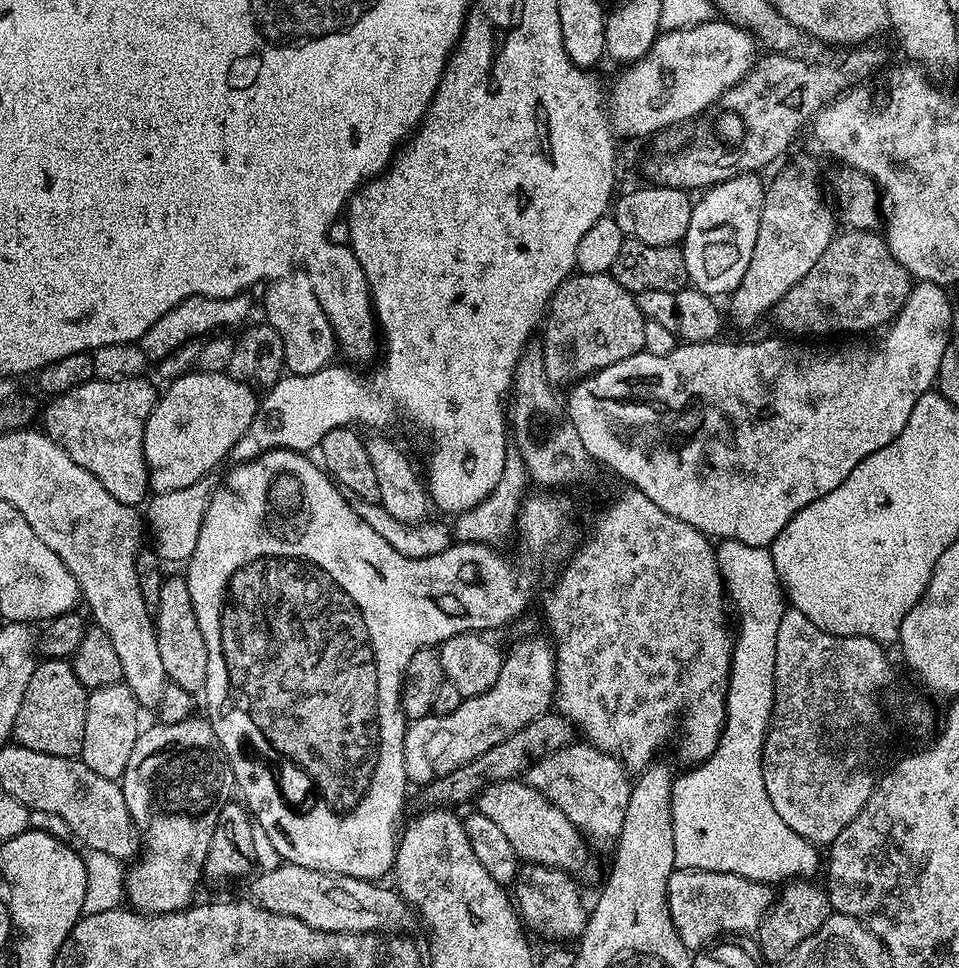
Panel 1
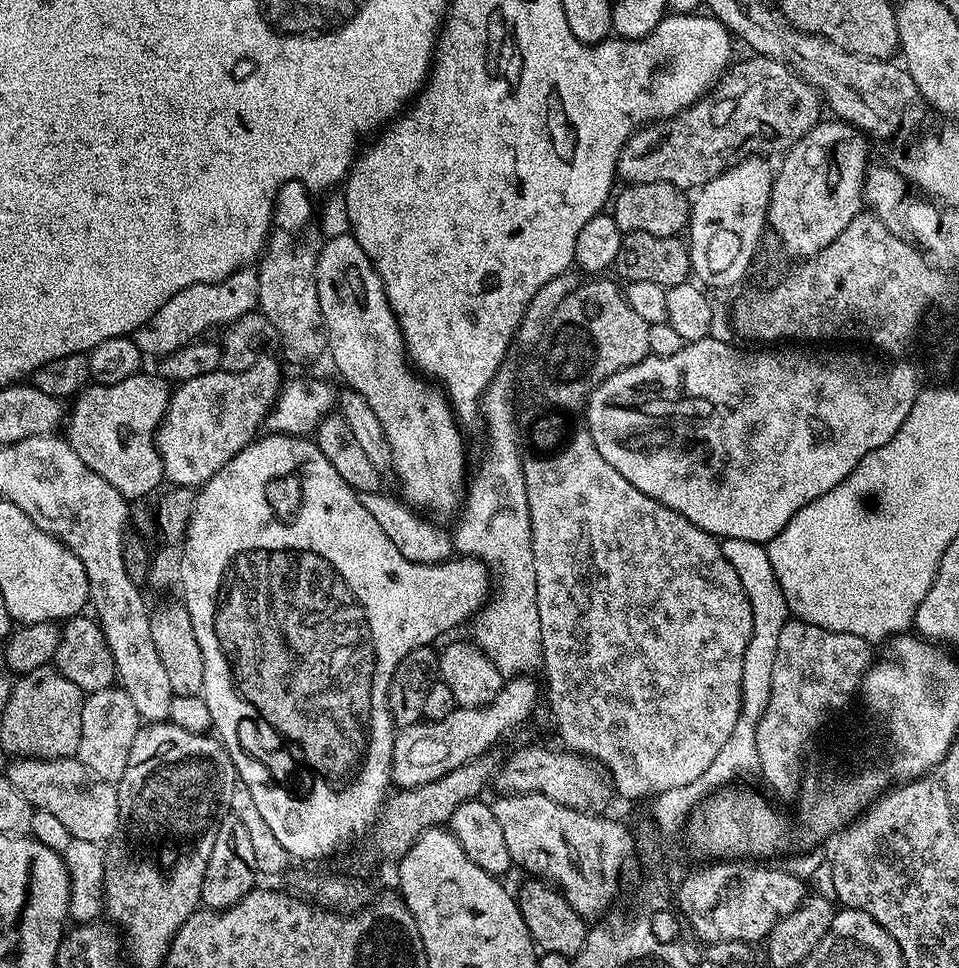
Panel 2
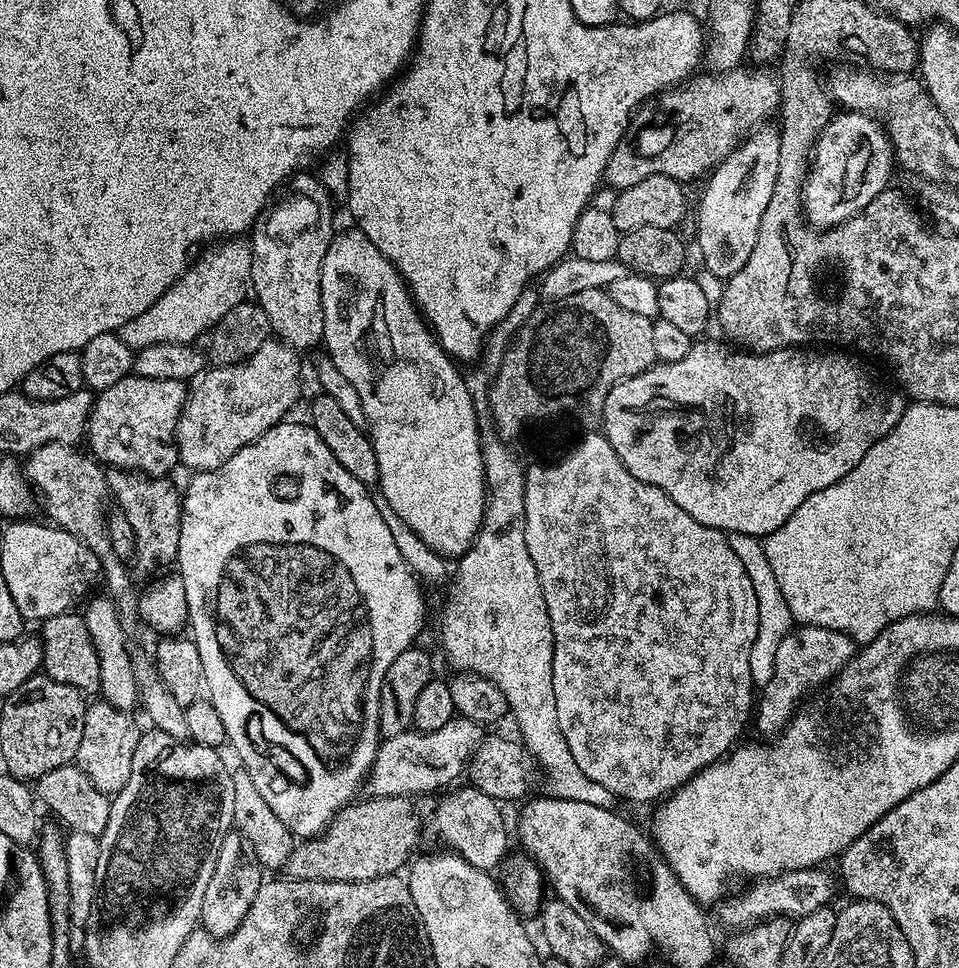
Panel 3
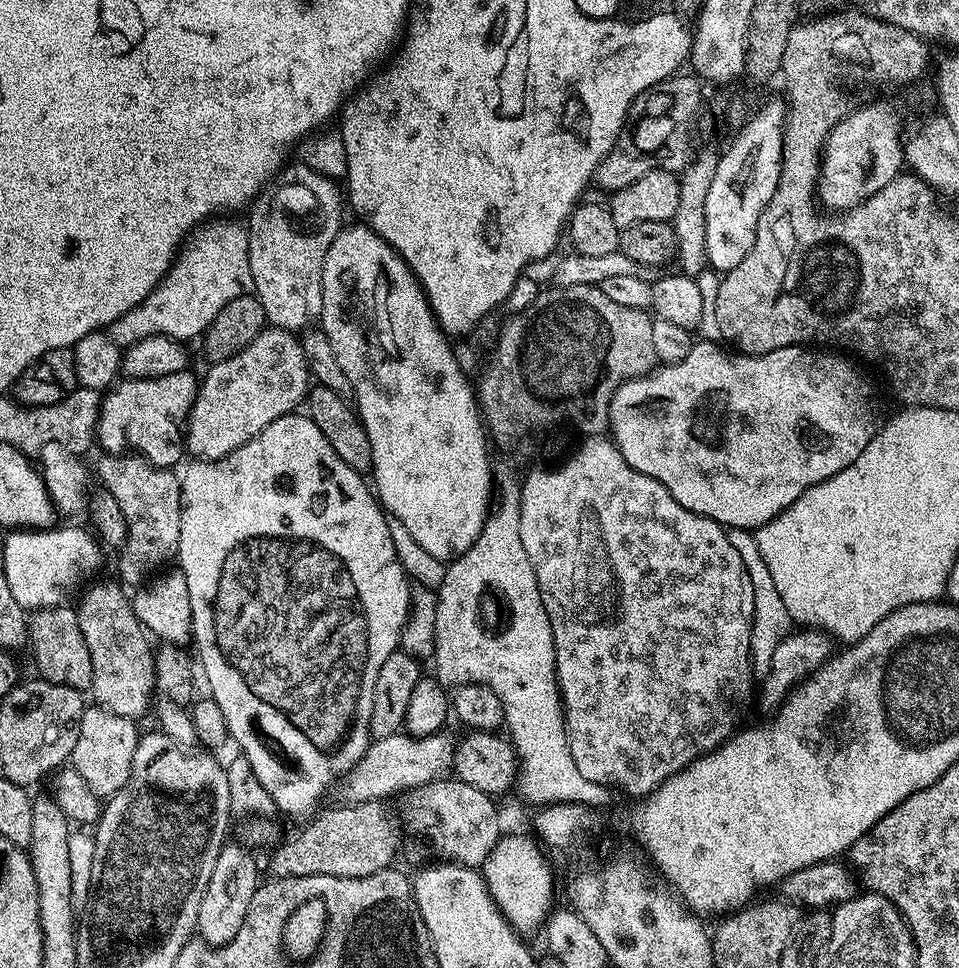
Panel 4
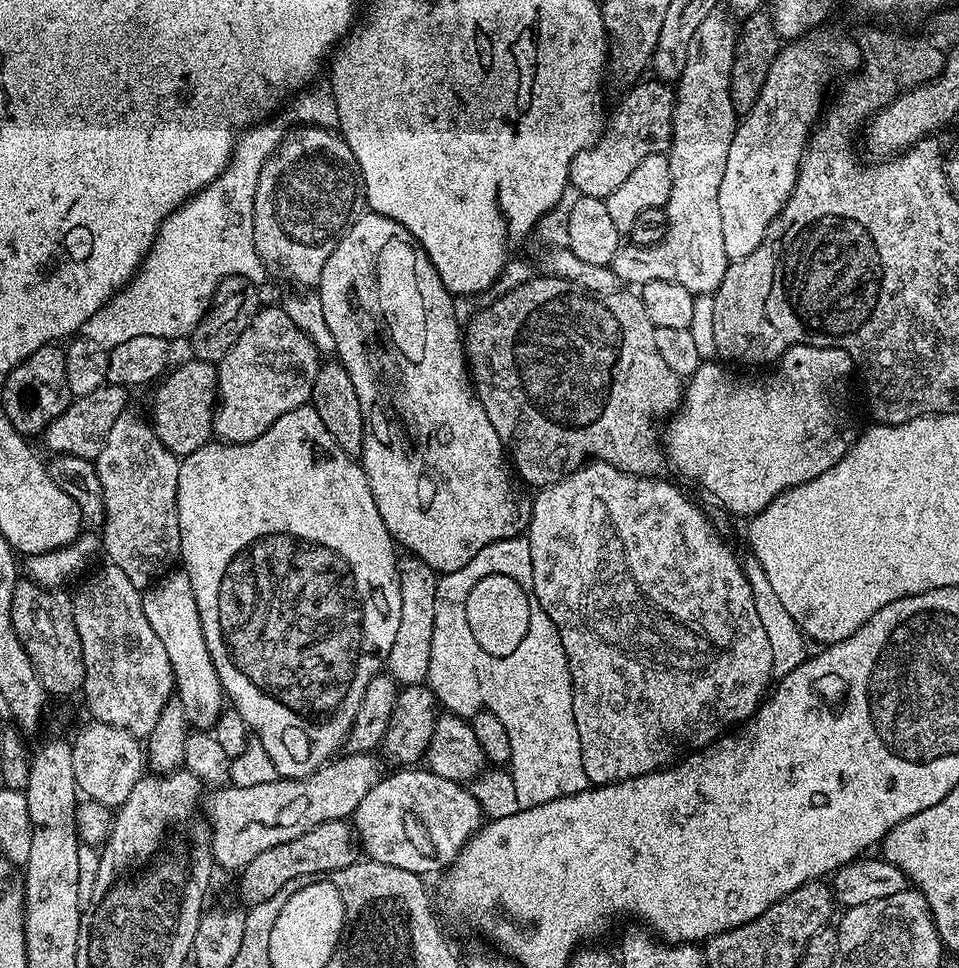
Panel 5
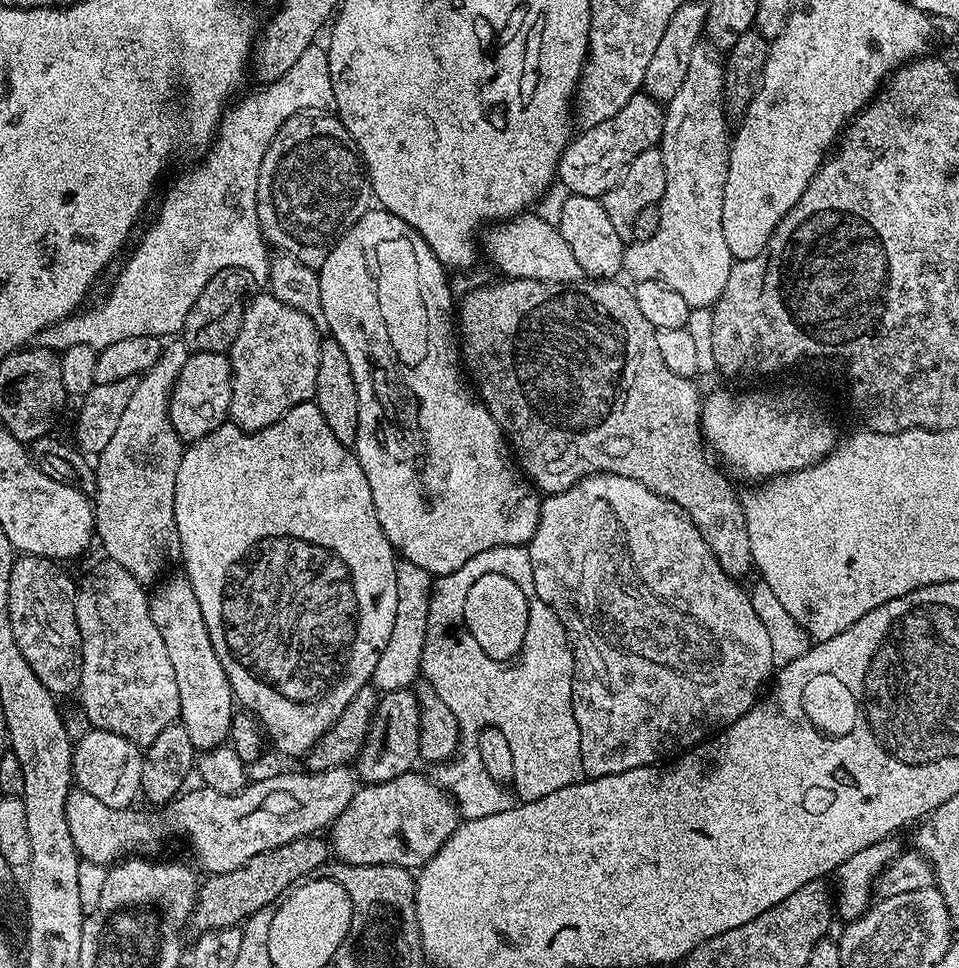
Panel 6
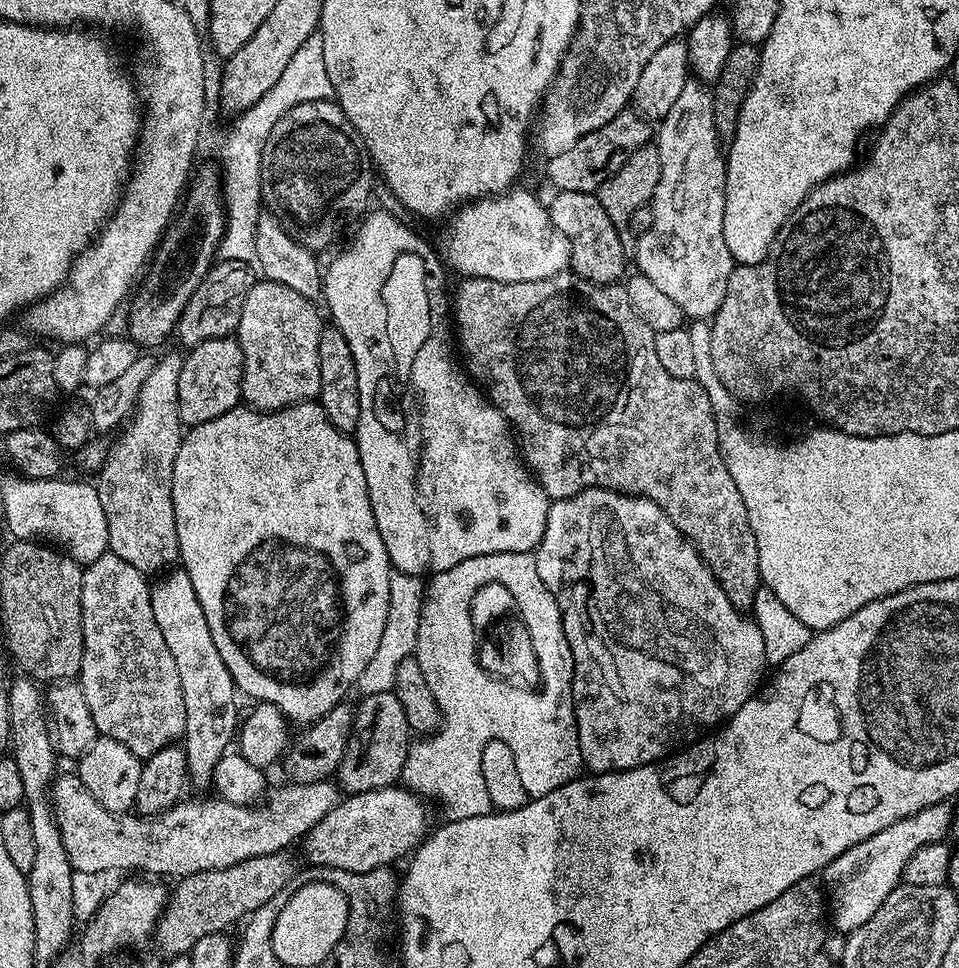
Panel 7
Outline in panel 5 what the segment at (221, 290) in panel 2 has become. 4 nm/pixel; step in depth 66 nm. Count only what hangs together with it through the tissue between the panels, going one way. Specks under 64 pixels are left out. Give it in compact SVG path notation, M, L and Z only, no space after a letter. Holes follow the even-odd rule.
M280 120L273 124L261 123L251 130L245 131L237 139L236 148L232 152L230 162L225 166L223 174L213 184L208 184L195 196L189 198L176 212L162 222L156 235L156 241L144 255L144 261L136 269L135 276L125 288L121 288L112 299L85 322L82 335L90 338L90 342L98 342L98 346L110 349L122 342L130 342L130 338L142 338L142 334L150 334L154 338L172 341L179 336L191 337L192 331L208 311L209 304L220 283L232 276L249 280L254 285L263 285L266 269L258 258L258 250L254 250L254 226L258 219L258 200L256 191L262 188L262 166L273 159L280 147L280 141L286 135L286 127Z

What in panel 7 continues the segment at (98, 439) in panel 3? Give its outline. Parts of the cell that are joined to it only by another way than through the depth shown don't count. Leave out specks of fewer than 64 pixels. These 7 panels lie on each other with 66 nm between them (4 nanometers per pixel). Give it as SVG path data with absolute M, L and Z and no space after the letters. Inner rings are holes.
M235 335L210 338L187 349L178 379L180 418L184 426L210 422L241 403L242 370L244 359Z

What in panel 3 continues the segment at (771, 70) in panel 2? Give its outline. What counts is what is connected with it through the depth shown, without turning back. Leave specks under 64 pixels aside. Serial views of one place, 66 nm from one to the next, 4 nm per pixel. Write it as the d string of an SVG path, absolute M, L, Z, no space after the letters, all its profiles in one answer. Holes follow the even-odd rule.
M747 67L733 68L730 72L722 72L719 74L704 74L708 76L696 74L685 80L684 83L677 84L674 88L668 88L664 92L659 92L657 96L652 97L650 100L645 100L644 103L633 112L632 118L628 122L628 128L624 131L624 136L618 142L618 146L614 146L614 154L610 154L610 162L606 162L603 183L605 185L609 184L612 190L619 190L621 188L635 186L636 183L642 182L642 178L650 178L654 174L662 174L663 176L669 176L681 182L689 182L688 180L694 179L695 176L702 175L701 177L703 177L705 174L711 173L717 164L723 162L733 150L739 148L740 145L748 139L751 133L757 131L757 129L767 121L764 120L767 116L775 117L777 115L780 106L780 84L778 83L777 77L775 75L771 76L768 70L765 70L763 67L751 67L752 68L748 69L746 69Z

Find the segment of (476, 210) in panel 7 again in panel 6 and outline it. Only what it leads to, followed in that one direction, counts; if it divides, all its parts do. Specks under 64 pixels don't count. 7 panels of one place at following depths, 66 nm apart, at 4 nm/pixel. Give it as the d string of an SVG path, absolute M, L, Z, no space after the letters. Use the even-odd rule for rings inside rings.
M521 214L510 220L496 222L483 233L482 252L496 268L504 271L505 277L513 280L550 280L553 284L578 284L585 279L574 250L562 238L559 227L540 216Z

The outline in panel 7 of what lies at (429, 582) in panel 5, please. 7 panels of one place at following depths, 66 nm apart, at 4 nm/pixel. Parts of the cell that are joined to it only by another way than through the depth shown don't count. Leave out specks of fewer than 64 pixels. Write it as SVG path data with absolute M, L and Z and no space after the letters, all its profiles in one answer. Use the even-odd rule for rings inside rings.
M393 571L390 576L387 622L383 627L375 656L366 664L366 668L357 680L356 690L359 690L359 695L369 696L370 694L384 693L395 687L398 662L411 657L416 649L418 618L421 612L421 602L424 600L425 587L423 579L419 576Z

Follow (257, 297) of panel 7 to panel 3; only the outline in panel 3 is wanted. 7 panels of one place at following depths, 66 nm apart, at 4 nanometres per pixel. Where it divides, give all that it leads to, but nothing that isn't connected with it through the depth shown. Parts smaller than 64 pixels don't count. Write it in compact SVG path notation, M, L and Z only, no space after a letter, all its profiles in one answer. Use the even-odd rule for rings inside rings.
M269 338L241 364L209 367L195 385L197 388L193 387L189 391L188 401L184 404L176 427L176 451L179 463L192 468L193 473L209 472L222 466L222 462L234 458L234 454L238 454L242 446L254 442L263 432L281 423L287 417L284 415L295 406L296 399L300 396L300 360L296 356L299 356L297 349L285 344L279 338Z

